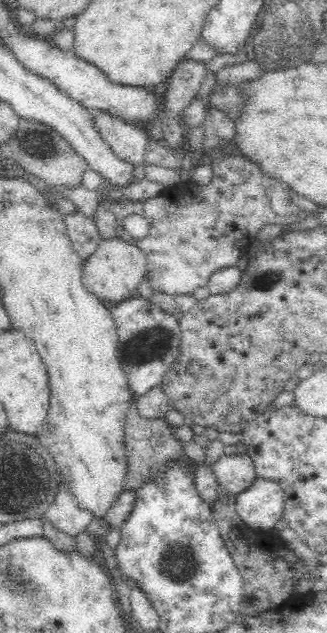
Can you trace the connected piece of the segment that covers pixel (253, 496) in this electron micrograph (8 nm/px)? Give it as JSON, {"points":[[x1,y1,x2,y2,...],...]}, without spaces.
{"points":[[256,479,246,491,234,496,236,513,242,523,260,532,268,532,282,519,285,497,281,485,265,479]]}

